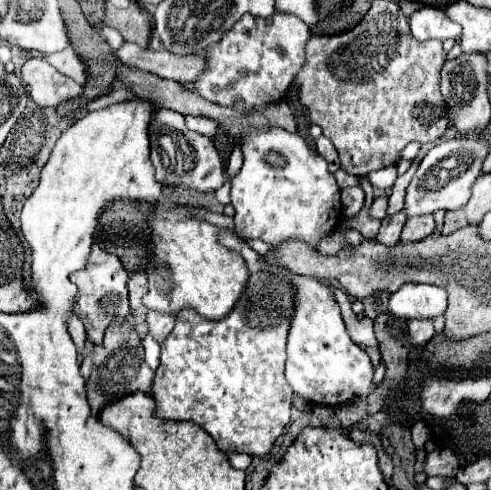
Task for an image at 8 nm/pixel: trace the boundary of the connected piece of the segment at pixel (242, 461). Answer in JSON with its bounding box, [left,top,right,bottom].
[227,451,251,469]

